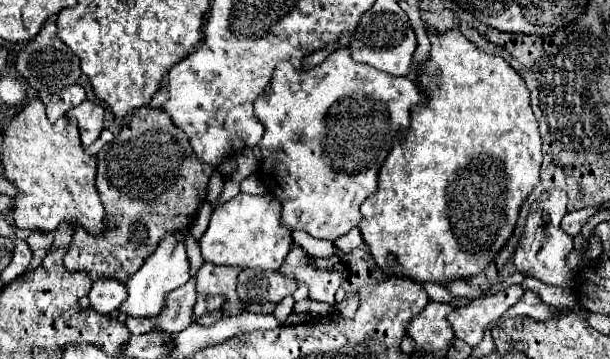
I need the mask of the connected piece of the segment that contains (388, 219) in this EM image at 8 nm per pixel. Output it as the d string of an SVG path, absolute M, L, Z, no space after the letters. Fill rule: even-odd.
M431 31L429 39L431 39L431 59L425 63L425 73L421 77L421 85L427 87L431 99L413 107L411 127L407 129L407 135L403 139L401 137L395 139L395 147L391 149L387 161L383 163L383 167L379 171L379 191L375 195L367 197L365 203L361 205L363 223L359 223L359 229L361 229L363 241L369 249L369 253L373 255L379 269L387 271L389 275L401 277L401 279L411 279L415 283L439 283L445 287L447 283L453 283L457 279L473 277L473 275L485 271L489 267L489 263L493 263L497 253L503 249L507 239L513 235L513 229L515 229L523 201L537 187L537 183L541 179L543 155L541 155L541 135L537 131L537 119L531 111L529 91L523 83L523 77L517 71L513 71L505 63L505 59L489 55L485 51L479 51L459 31L447 31L447 33ZM389 255L395 257L395 265L389 265L389 261L387 261Z

